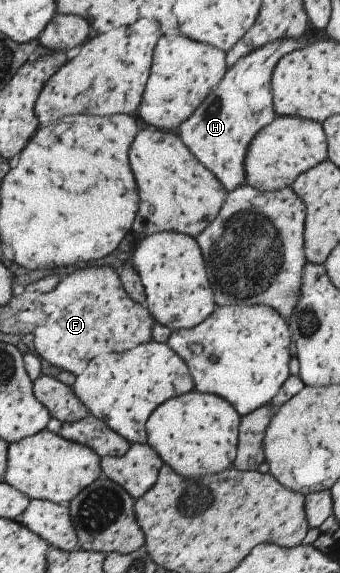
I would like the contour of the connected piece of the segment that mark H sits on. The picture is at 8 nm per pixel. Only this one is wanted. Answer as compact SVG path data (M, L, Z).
M305 35L300 38L279 38L244 55L226 69L219 85L210 91L191 117L179 126L183 143L218 177L228 193L246 181L244 159L251 140L277 117L271 89L274 67L283 56L306 45Z

